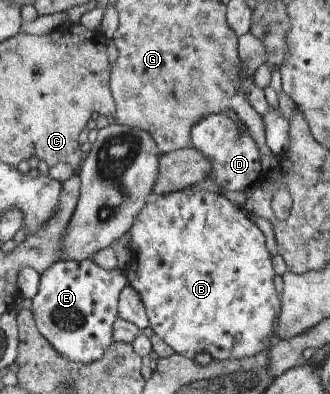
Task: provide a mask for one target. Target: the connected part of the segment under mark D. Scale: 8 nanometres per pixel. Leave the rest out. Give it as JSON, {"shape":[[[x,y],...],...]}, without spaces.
{"shape":[[[225,112],[203,116],[190,131],[190,144],[211,162],[212,172],[209,176],[225,193],[249,192],[249,189],[265,176],[262,166],[263,150],[259,148],[244,123],[231,119]]]}

